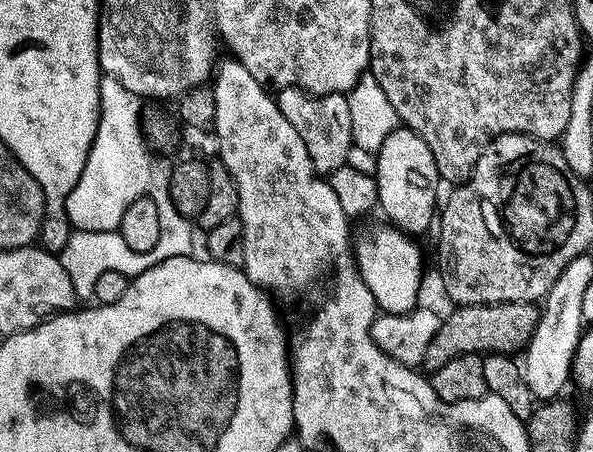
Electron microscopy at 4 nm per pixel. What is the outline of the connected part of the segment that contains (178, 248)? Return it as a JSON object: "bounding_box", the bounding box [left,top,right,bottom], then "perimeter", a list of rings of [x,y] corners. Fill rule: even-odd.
{"bounding_box":[58,75,195,299],"perimeter":[[[107,75],[107,198],[73,198],[69,196],[66,201],[68,218],[72,224],[71,235],[63,250],[58,252],[59,263],[69,272],[69,280],[75,289],[76,299],[91,298],[93,284],[97,284],[98,277],[104,272],[121,272],[128,276],[144,274],[149,268],[161,264],[165,260],[177,256],[192,257],[195,248],[195,226],[192,219],[181,216],[173,205],[172,196],[169,194],[169,176],[172,165],[149,152],[149,145],[145,141],[143,131],[143,115],[141,116],[142,99],[135,93],[129,92],[123,84]],[[147,197],[157,205],[158,215],[161,216],[161,233],[157,236],[157,244],[147,252],[133,252],[129,244],[120,236],[118,228],[124,218],[125,210],[134,200]]]}

